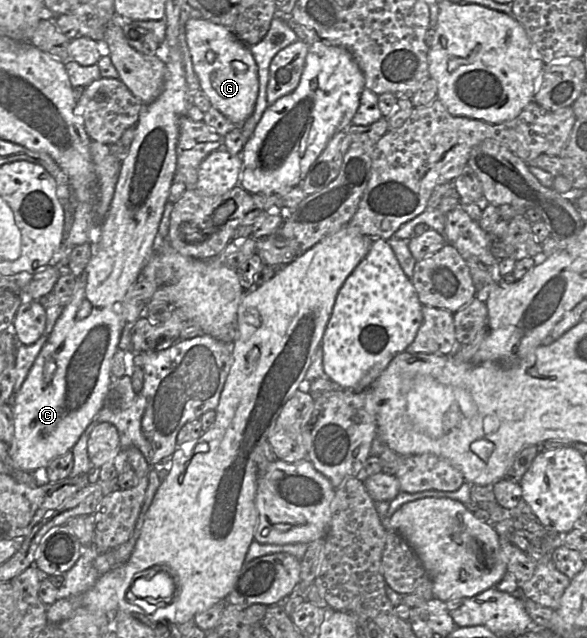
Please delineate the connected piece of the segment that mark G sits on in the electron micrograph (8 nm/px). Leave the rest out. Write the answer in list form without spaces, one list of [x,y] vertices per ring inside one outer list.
[[[188,19],[185,33],[200,89],[213,108],[240,126],[252,115],[259,91],[258,67],[249,46],[240,41],[231,28],[206,20]]]

